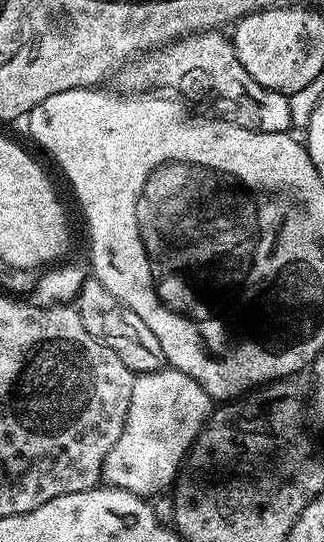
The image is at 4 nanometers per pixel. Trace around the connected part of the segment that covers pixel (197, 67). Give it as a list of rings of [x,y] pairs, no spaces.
[[[198,31],[195,35],[168,43],[166,47],[142,56],[126,75],[136,92],[170,89],[174,83],[179,83],[178,94],[188,100],[194,95],[223,95],[223,103],[227,103],[227,119],[245,129],[261,133],[292,130],[288,96],[257,85],[257,81],[245,73],[245,65],[237,61],[234,42],[219,31]]]

